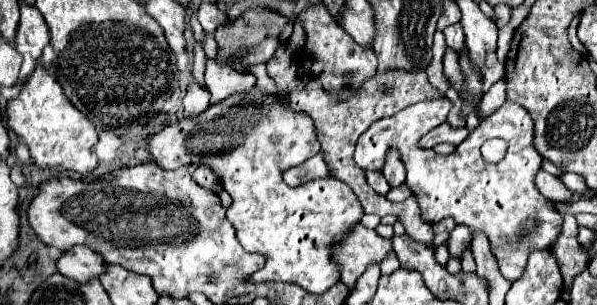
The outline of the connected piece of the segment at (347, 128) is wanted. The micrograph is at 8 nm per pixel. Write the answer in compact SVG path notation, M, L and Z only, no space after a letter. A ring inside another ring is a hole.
M283 43L283 48L277 50L275 58L267 62L267 72L269 76L275 80L275 84L279 86L279 90L291 90L289 98L291 98L291 104L297 106L297 110L301 112L307 112L313 122L315 122L315 128L317 128L317 140L321 142L321 150L325 152L325 162L327 162L327 168L331 172L333 178L345 182L353 192L355 196L359 198L361 206L363 206L363 212L367 214L379 214L379 216L385 216L385 214L395 214L403 226L405 226L405 232L417 240L417 242L423 242L423 244L429 244L431 248L433 246L433 230L431 230L431 224L427 224L421 216L421 208L417 204L417 200L413 200L413 206L399 206L397 202L389 202L385 196L377 194L365 180L365 172L355 164L353 160L353 150L355 150L355 142L357 138L379 118L385 118L385 116L393 116L395 112L399 112L403 108L409 106L409 104L415 104L415 102L421 102L425 98L439 98L437 90L431 88L431 84L427 82L425 78L425 68L413 68L413 70L403 70L403 68L397 68L397 70L385 70L385 72L377 72L373 78L365 80L361 88L357 88L349 98L345 100L339 100L337 96L329 94L317 80L309 80L307 84L301 84L296 74L296 63L294 63L293 50L287 43ZM379 88L391 88L391 92L377 92Z

